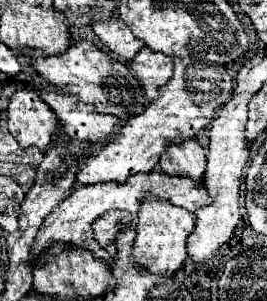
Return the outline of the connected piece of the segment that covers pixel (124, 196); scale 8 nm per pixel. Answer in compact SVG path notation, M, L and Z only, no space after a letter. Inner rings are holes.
M137 173L133 175L127 183L95 183L95 185L81 185L77 189L73 189L63 203L57 207L57 211L49 213L45 223L41 225L41 231L37 233L35 245L33 245L33 261L37 263L41 251L45 247L49 247L49 243L53 241L61 241L61 243L69 243L69 245L77 245L83 249L93 251L93 255L99 255L103 259L111 259L111 255L97 245L97 241L91 237L91 223L101 217L103 213L111 211L111 209L125 209L133 215L137 215L137 211L141 209L141 199L145 197L157 197L157 199L165 199L173 205L179 205L187 211L195 211L197 207L201 207L201 203L209 203L207 191L203 185L197 185L185 177L173 177L173 175L165 175L165 173Z

